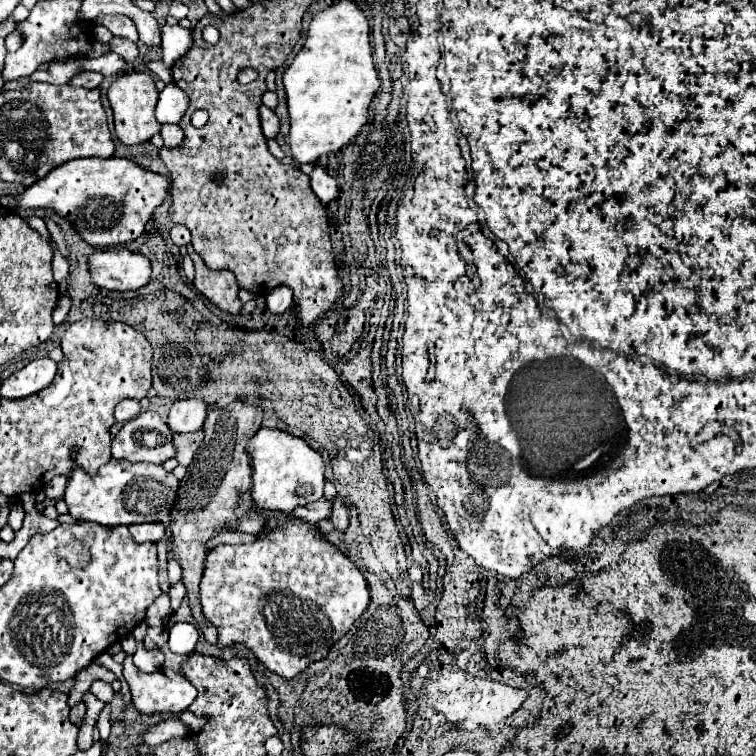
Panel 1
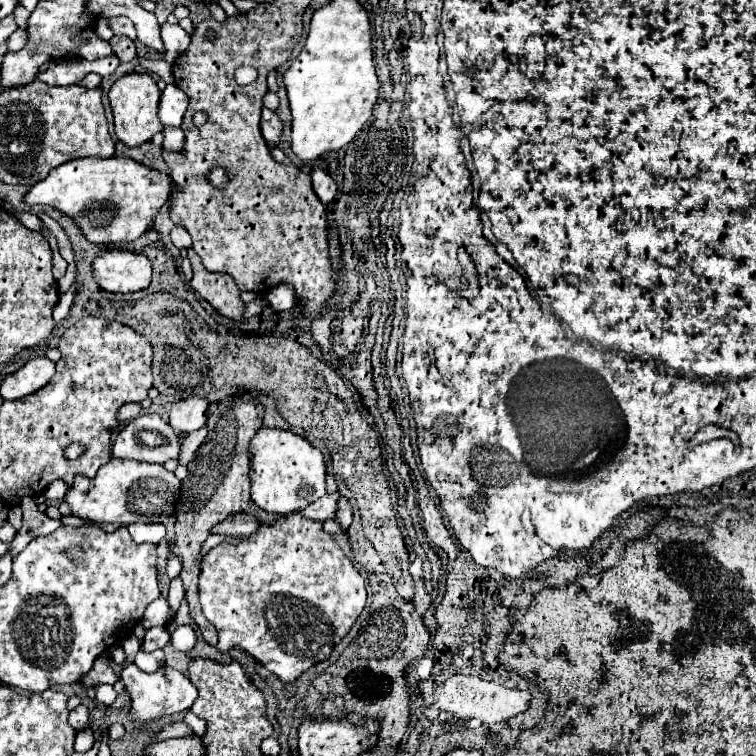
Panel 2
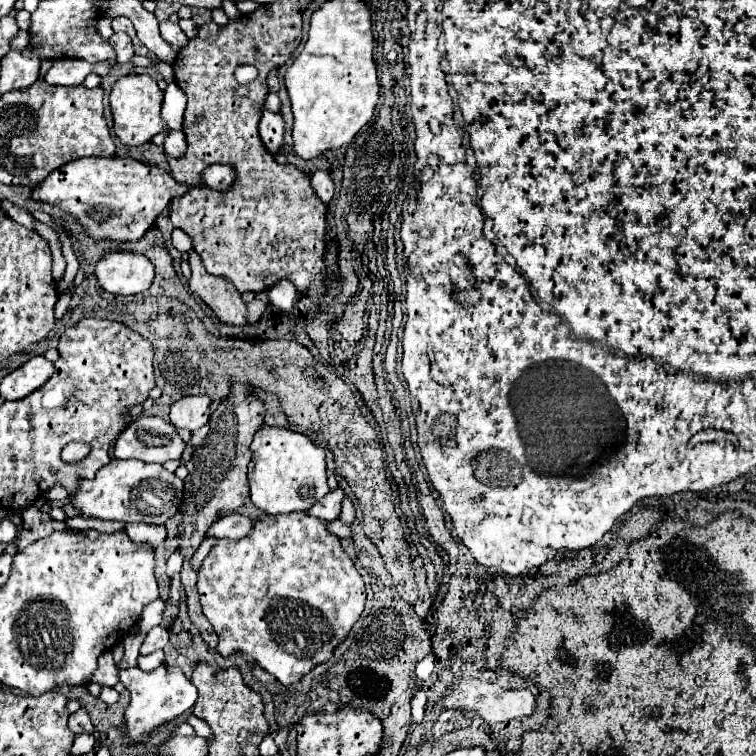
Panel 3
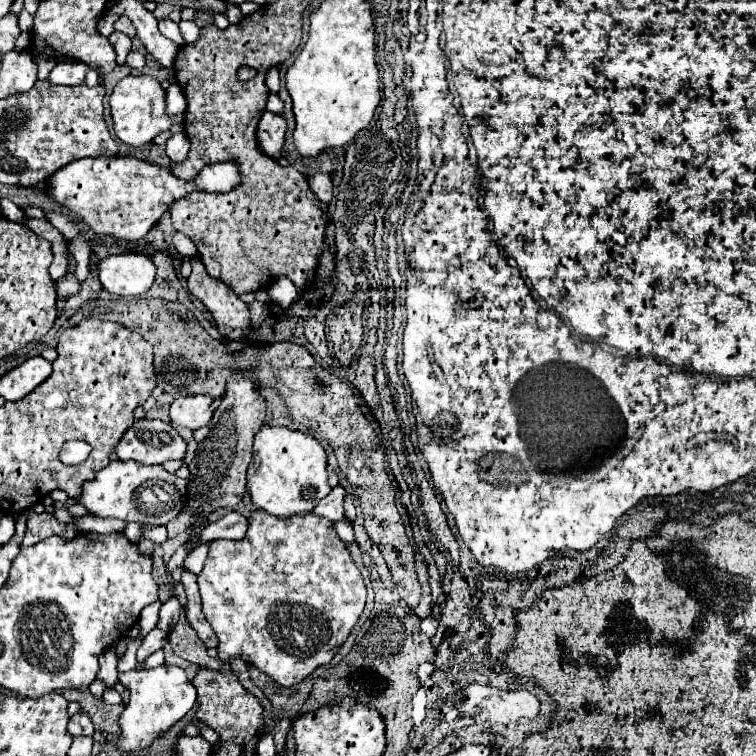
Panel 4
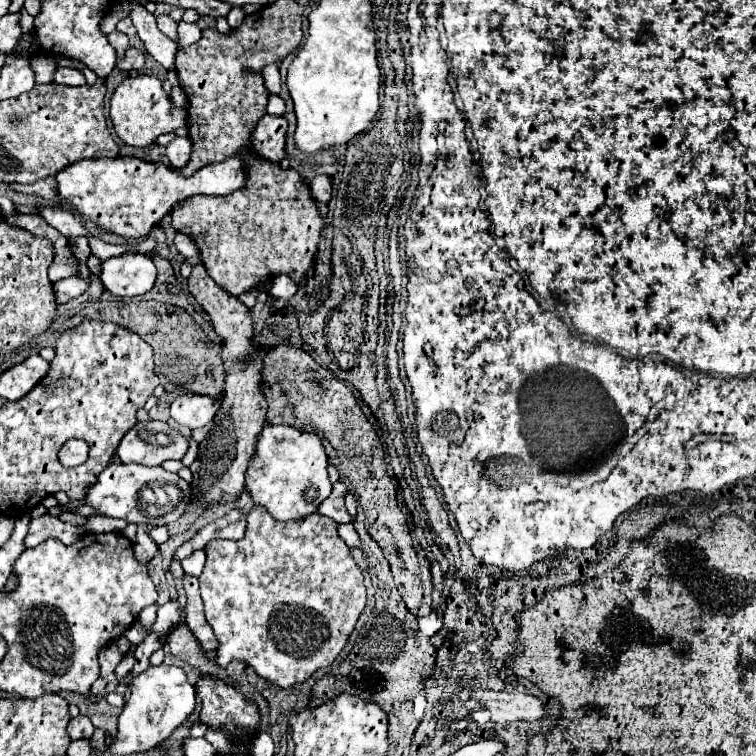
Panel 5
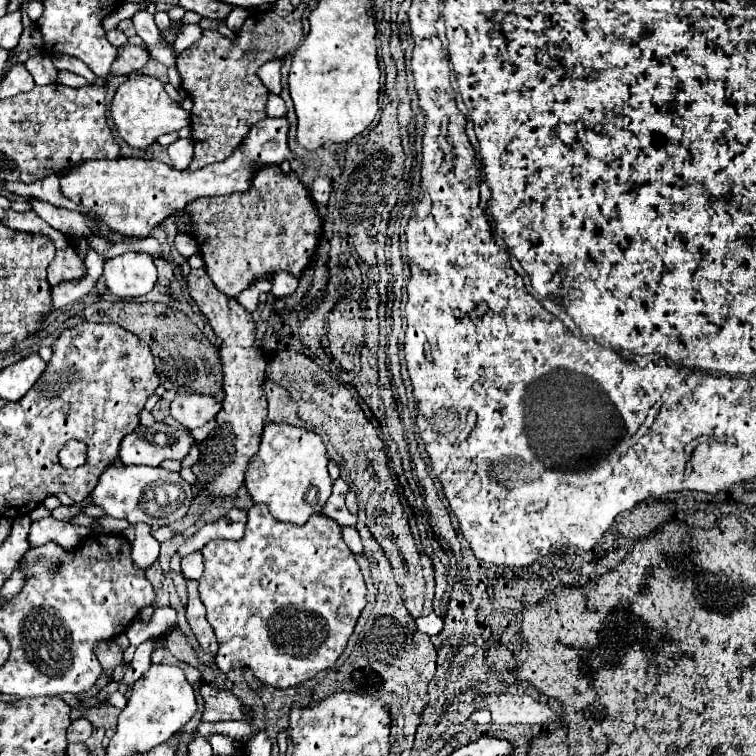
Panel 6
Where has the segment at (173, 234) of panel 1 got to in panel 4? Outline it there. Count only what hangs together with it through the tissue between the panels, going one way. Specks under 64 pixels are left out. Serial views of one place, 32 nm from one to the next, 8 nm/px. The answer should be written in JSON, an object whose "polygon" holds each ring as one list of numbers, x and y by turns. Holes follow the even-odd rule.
{"polygon":[[176,232,174,234,174,238,172,238,172,244,174,244,174,248,182,254,182,256,192,257,197,254,197,248,186,234,182,234,182,232]]}

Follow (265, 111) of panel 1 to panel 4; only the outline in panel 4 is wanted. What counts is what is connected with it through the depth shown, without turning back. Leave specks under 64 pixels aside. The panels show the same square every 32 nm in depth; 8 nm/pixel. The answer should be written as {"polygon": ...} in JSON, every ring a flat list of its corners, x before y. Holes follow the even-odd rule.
{"polygon":[[264,112,260,122,258,122,258,130,256,130,256,136,258,136,258,142,260,142,260,148,272,156,272,158,278,158,282,152,282,144,284,144,284,132,286,132,286,120,280,116,280,114,272,114,272,112]]}

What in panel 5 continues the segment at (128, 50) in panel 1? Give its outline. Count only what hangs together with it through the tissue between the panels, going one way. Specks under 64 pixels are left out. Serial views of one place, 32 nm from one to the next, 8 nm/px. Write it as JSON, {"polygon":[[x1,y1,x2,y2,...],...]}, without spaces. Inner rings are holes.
{"polygon":[[114,30,114,32,108,36,108,40,110,40,110,44,116,48,118,56,124,56,126,48,130,48,130,40,128,40,128,36,122,34,122,32,118,32,118,30]]}

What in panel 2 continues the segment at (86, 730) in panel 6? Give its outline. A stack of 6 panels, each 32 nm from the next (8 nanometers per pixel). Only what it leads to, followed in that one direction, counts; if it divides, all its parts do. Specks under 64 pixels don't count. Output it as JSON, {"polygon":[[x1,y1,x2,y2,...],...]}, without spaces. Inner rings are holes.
{"polygon":[[78,706,78,708,74,708,74,710,70,712,68,722,70,722,72,728,76,728,76,730,86,728,86,726,88,726,88,708,86,708,86,706]]}

